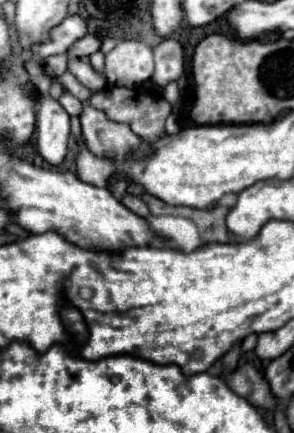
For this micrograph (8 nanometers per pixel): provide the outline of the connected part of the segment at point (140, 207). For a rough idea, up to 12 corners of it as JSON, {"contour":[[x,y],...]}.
{"contour":[[125,194],[121,202],[135,214],[147,218],[147,204],[139,196]]}

